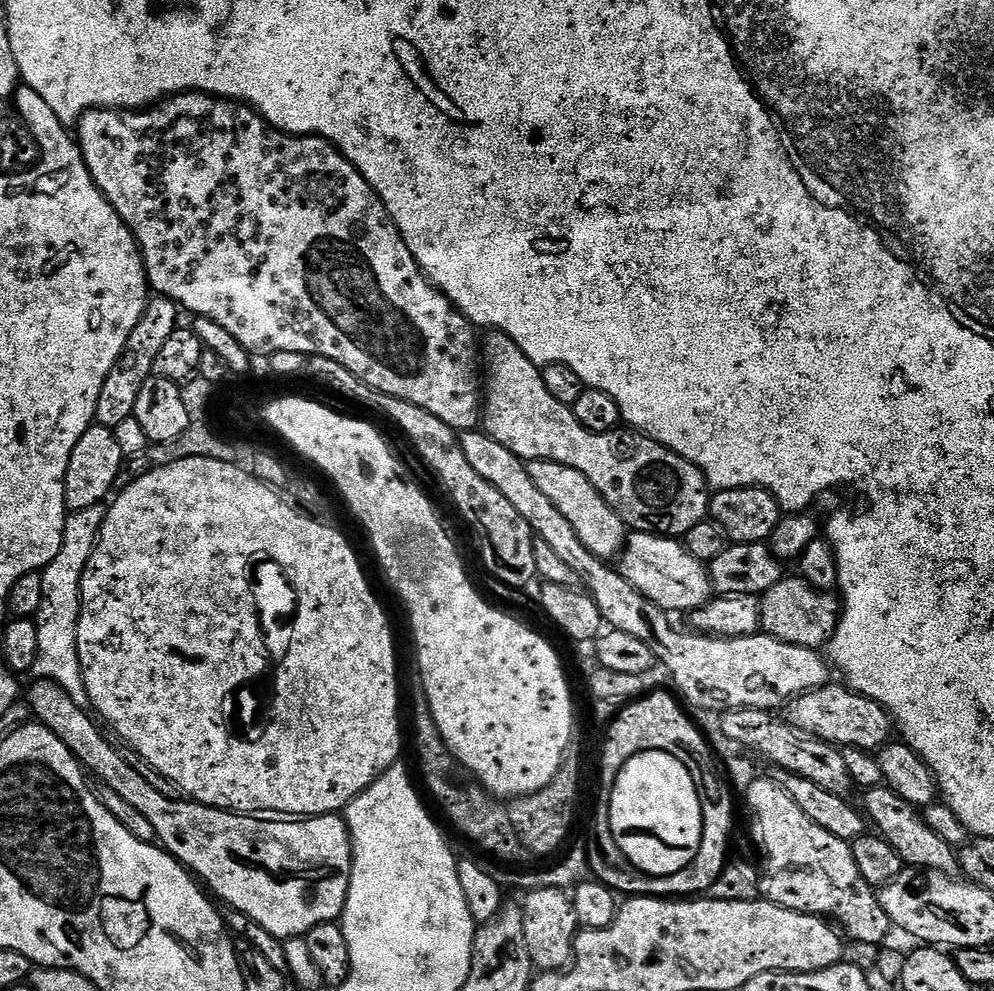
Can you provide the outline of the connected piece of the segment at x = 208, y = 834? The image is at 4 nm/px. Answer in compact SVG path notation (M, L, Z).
M39 679L33 684L28 692L36 715L33 717L58 734L80 765L93 777L96 775L101 785L138 809L154 826L164 851L175 856L209 889L212 887L227 907L237 908L282 941L303 937L314 926L331 924L343 917L352 873L352 839L343 815L257 818L208 808L188 798L166 798L126 762L123 751L116 752L115 746L100 733L101 725L87 711L79 709L62 686Z

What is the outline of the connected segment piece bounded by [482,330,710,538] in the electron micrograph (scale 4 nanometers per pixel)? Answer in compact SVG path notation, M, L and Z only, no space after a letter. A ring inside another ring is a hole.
M495 330L489 331L485 336L488 337L485 340L483 337L482 340L482 372L486 377L482 384L482 428L489 436L494 437L498 442L502 442L502 446L506 446L506 450L518 454L521 460L525 462L549 460L550 462L558 462L562 466L570 466L570 470L578 470L578 474L586 474L586 478L590 478L590 486L594 486L594 490L598 490L598 494L602 494L602 498L620 515L624 525L632 532L650 532L657 536L682 538L690 530L694 530L694 526L698 526L698 522L706 519L710 512L710 485L705 480L702 470L698 470L698 466L686 462L686 458L674 454L669 448L662 447L657 440L651 440L649 436L641 436L635 430L617 430L603 432L602 434L594 434L590 430L586 430L586 426L582 426L582 422L578 422L578 418L574 418L569 405L558 402L550 395L550 390L546 390L546 382L542 382L541 369L534 362L530 362L530 358L526 354L522 354L522 350L512 339Z

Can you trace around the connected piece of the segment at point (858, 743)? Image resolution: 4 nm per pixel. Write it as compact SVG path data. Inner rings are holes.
M829 682L823 688L803 692L801 696L788 701L783 712L783 719L798 731L824 740L828 744L837 745L841 749L861 748L875 753L889 743L894 736L894 721L888 711L878 702L866 698L860 692L852 691L840 682L837 684Z

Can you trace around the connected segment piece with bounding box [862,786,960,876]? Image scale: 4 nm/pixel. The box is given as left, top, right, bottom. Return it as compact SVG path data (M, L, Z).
M887 786L869 788L863 796L862 808L867 819L876 823L875 831L888 840L894 850L898 850L907 867L923 868L926 872L944 872L948 876L956 876L960 872L957 849L950 842L946 842L946 838L940 838L938 834L934 834L934 830L930 830L921 809L906 802L906 798L902 798L893 788Z

